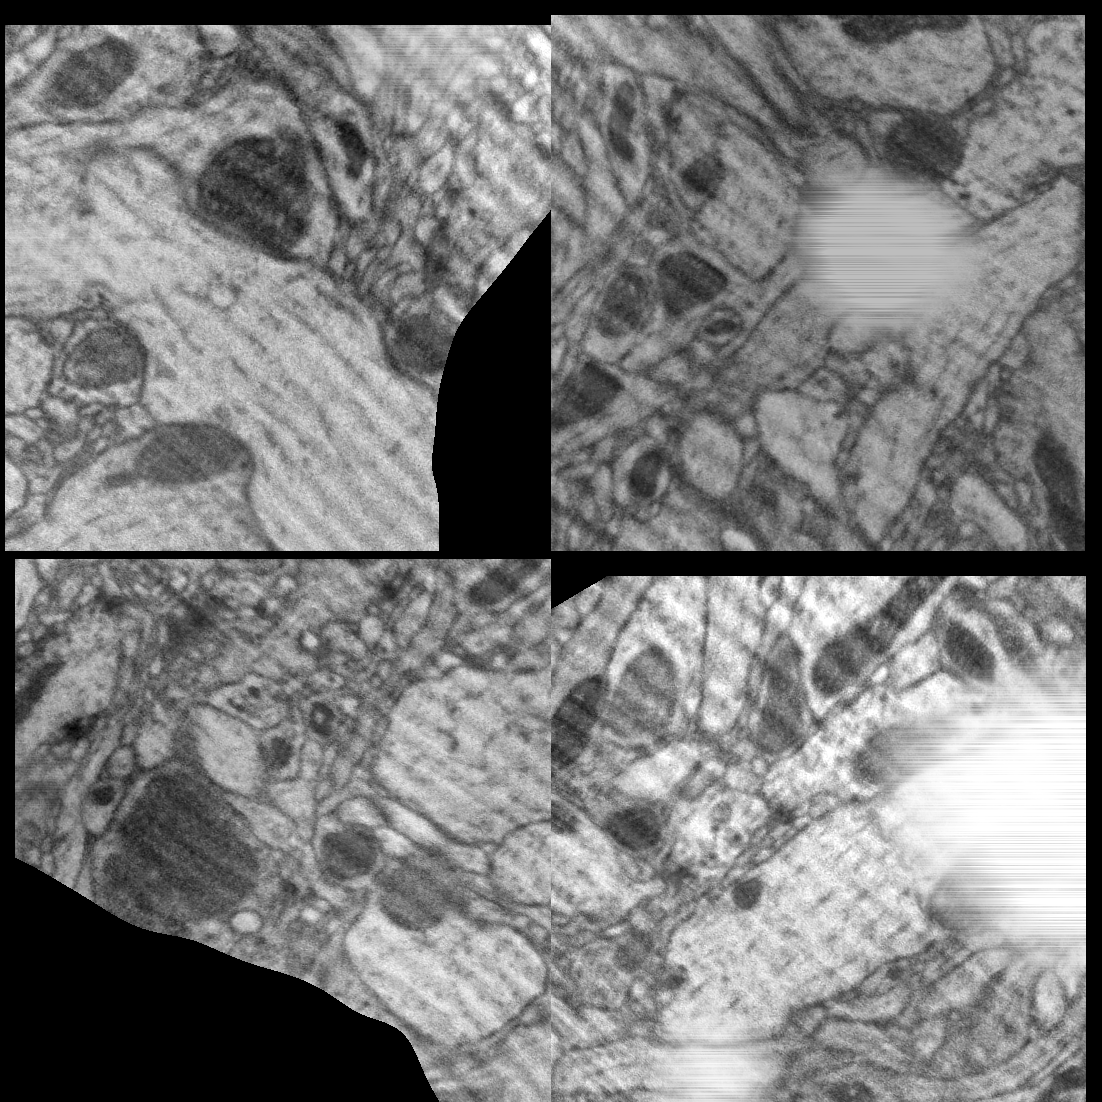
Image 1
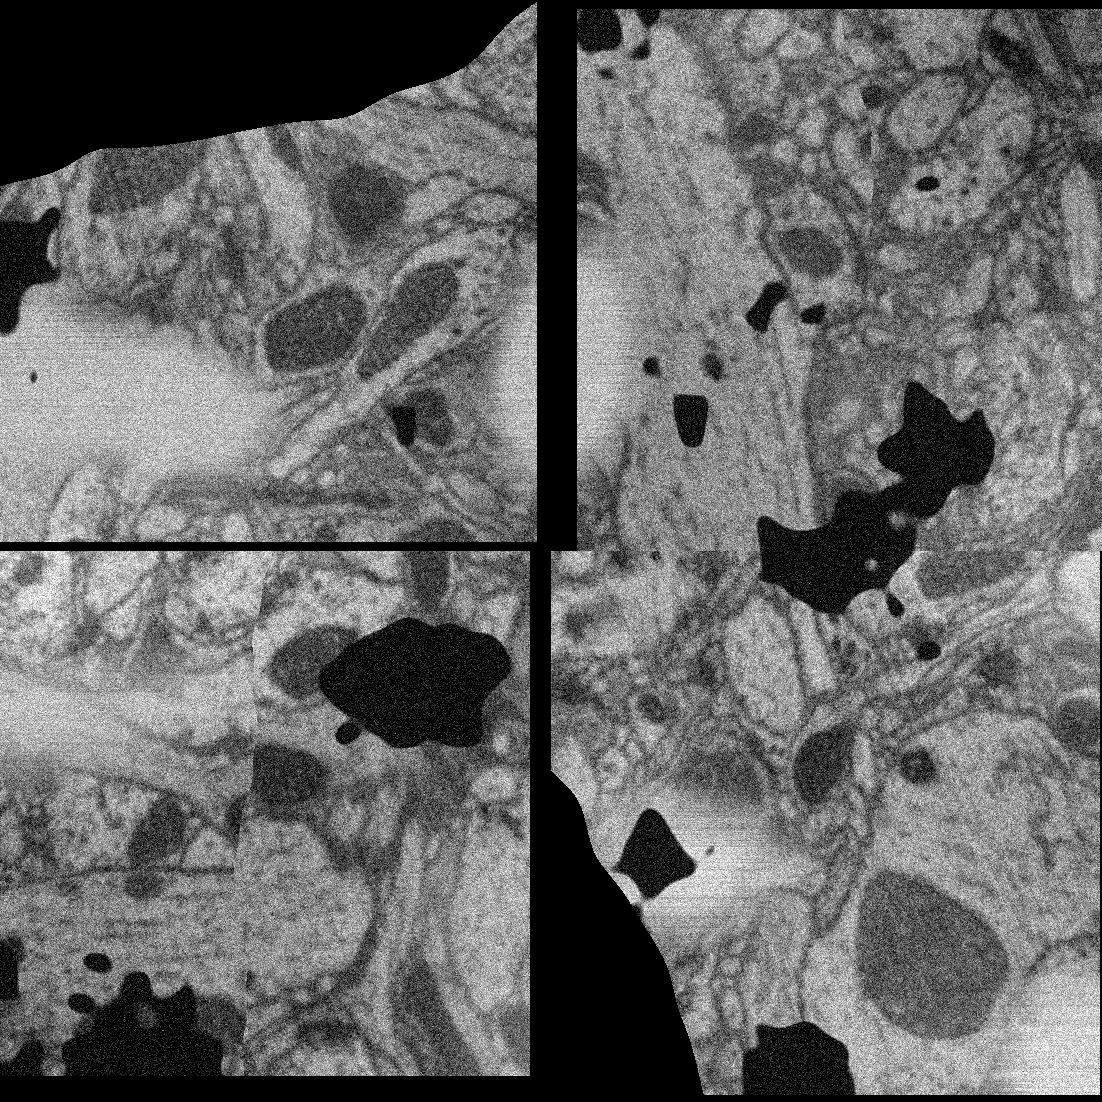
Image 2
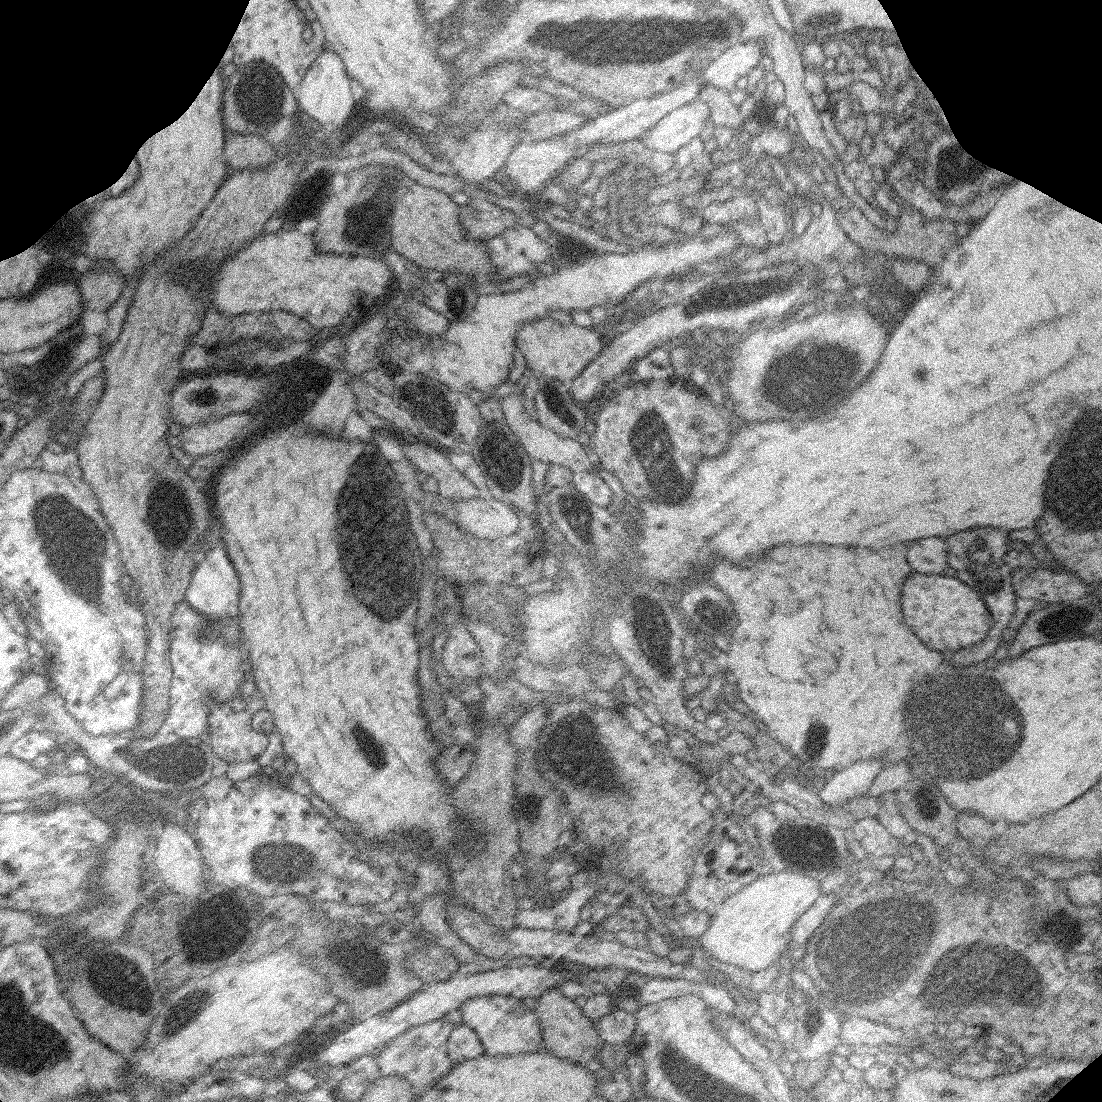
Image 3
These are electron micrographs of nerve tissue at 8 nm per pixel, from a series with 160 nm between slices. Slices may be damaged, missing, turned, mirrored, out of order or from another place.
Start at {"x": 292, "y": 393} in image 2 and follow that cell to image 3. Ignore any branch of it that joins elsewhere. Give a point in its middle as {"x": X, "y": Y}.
{"x": 504, "y": 1025}

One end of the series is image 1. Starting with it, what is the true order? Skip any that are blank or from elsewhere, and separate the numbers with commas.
1, 3, 2

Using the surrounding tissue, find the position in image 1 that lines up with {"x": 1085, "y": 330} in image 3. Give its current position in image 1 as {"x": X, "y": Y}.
{"x": 331, "y": 453}

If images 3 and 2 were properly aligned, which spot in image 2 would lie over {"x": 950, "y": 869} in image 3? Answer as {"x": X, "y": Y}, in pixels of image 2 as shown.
{"x": 784, "y": 899}

